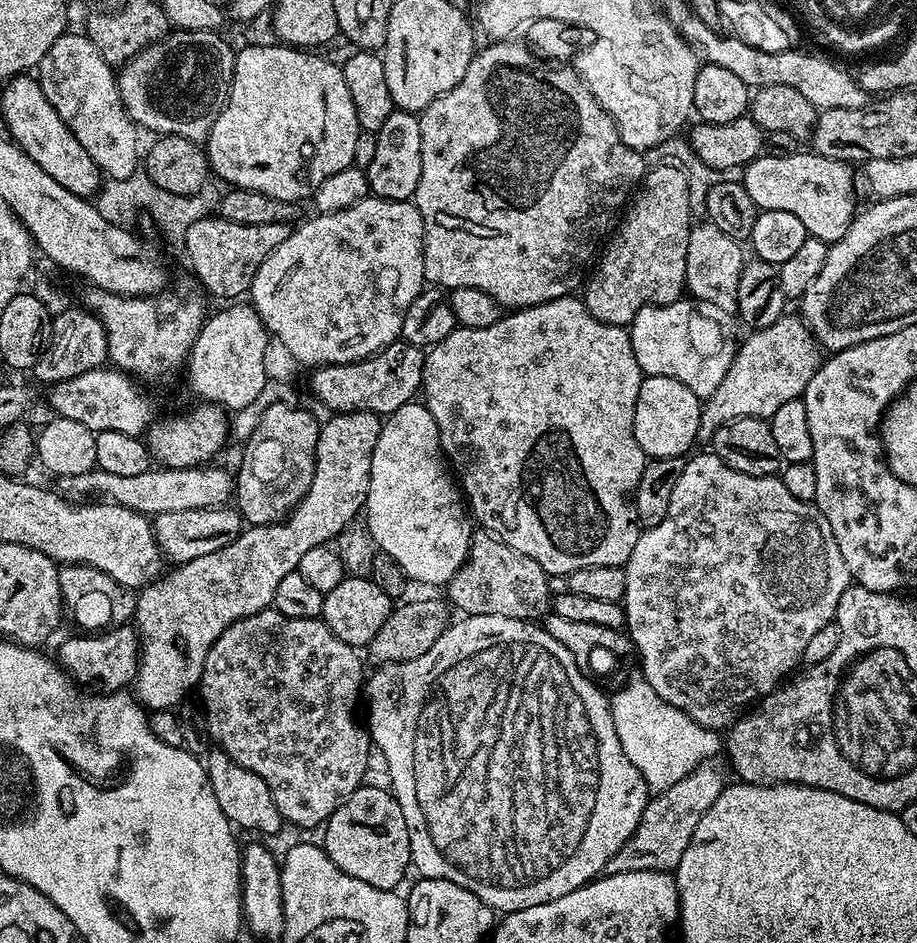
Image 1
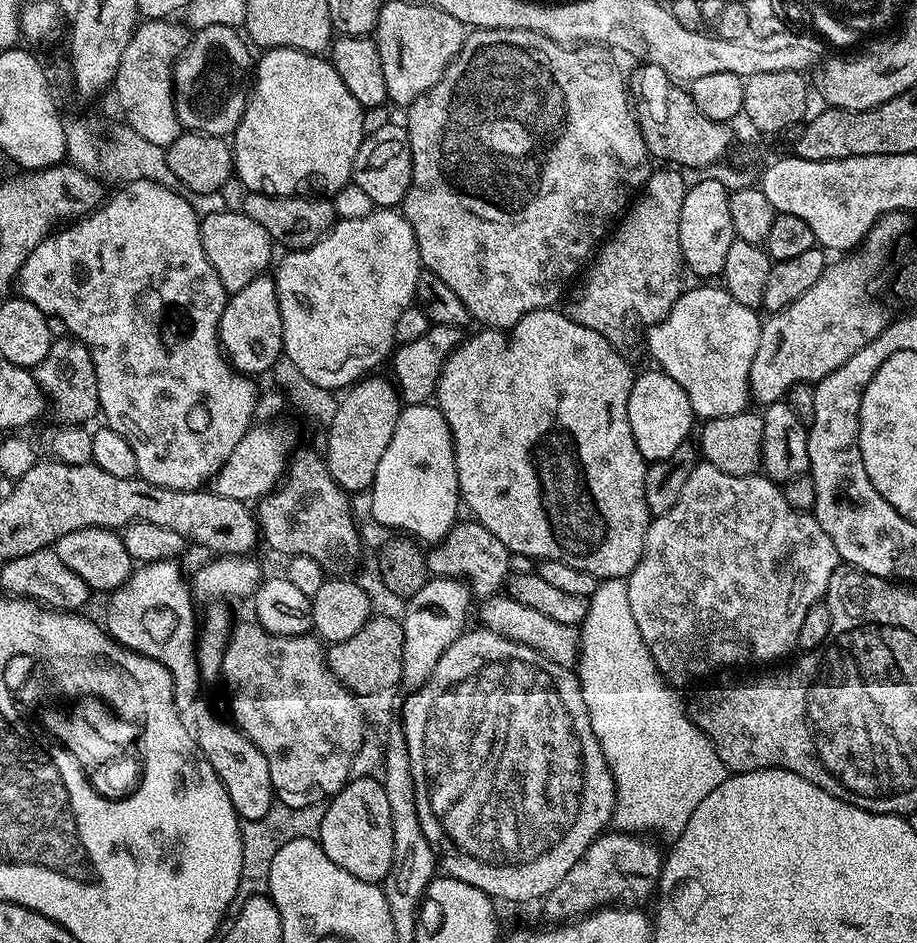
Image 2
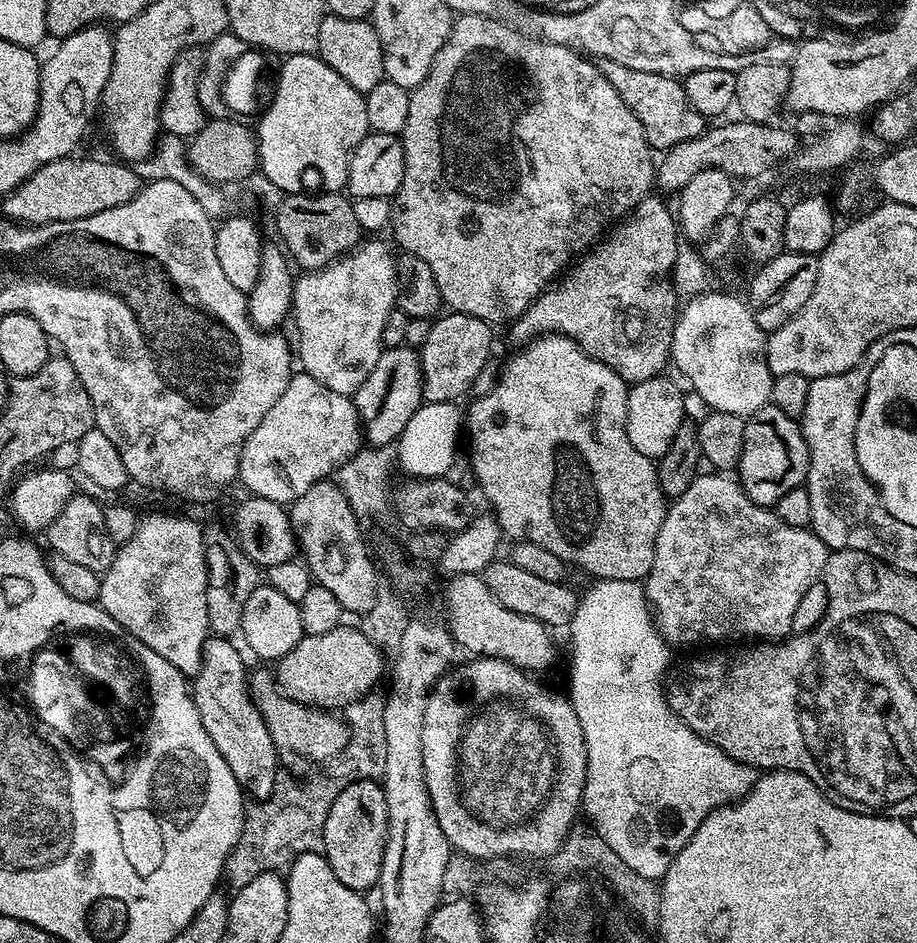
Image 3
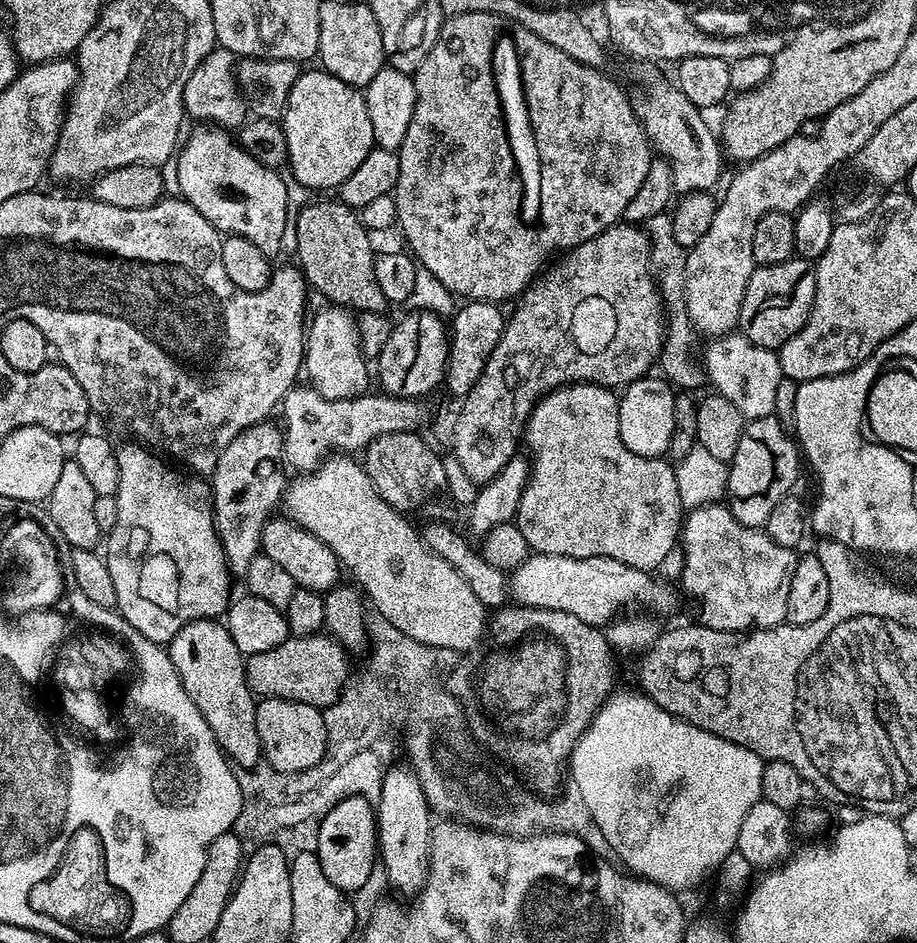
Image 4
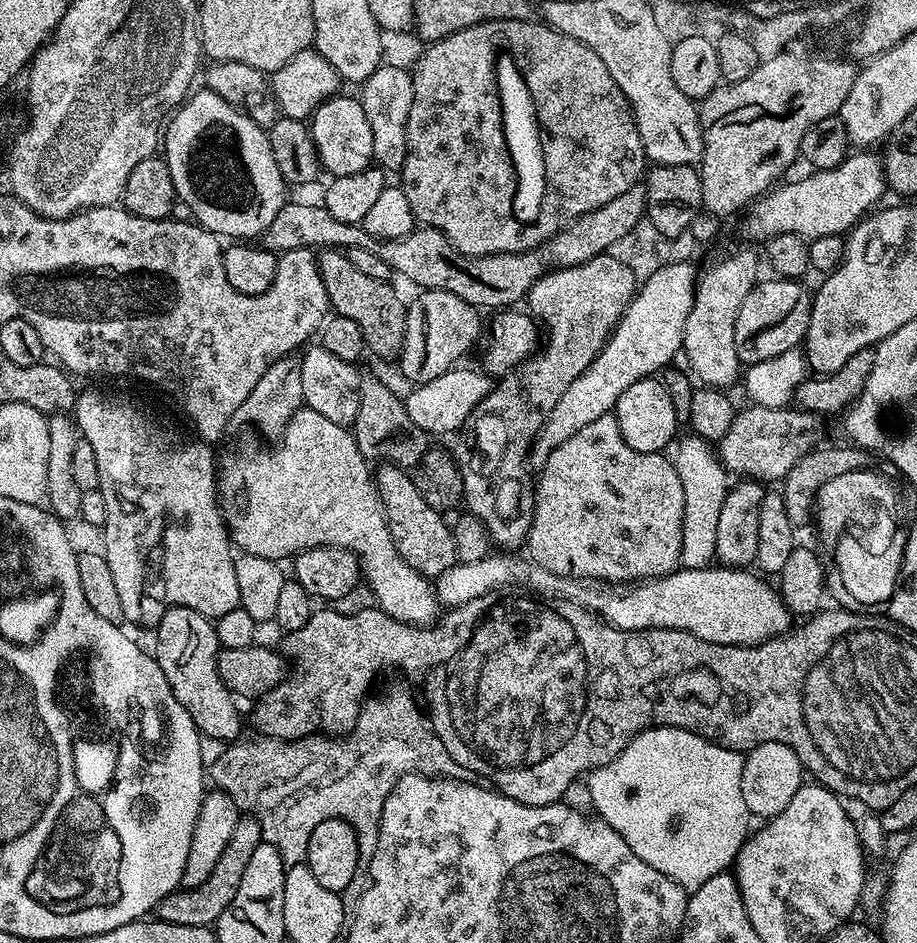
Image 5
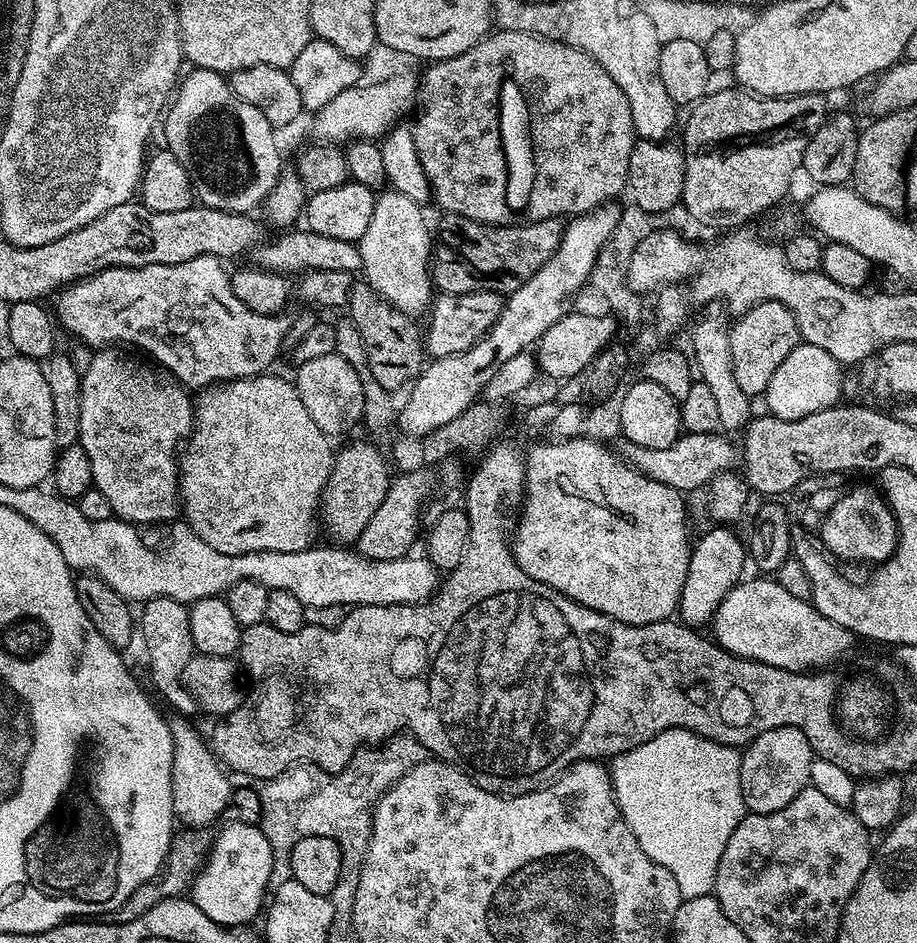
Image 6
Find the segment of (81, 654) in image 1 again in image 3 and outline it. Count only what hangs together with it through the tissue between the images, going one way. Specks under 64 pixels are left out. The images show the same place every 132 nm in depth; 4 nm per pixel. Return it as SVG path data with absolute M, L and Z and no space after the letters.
M152 512L149 516L141 515L136 522L134 538L130 538L130 542L117 547L114 562L110 562L110 566L101 575L98 603L106 614L110 614L110 618L114 618L114 622L118 622L134 638L138 638L138 642L150 646L150 650L154 650L154 654L162 654L162 658L166 658L166 662L170 662L170 666L177 668L185 678L194 678L200 669L204 643L210 639L208 615L206 614L207 585L208 567L206 566L206 554L204 553L204 528L201 525L196 525L188 516L175 516L172 512Z

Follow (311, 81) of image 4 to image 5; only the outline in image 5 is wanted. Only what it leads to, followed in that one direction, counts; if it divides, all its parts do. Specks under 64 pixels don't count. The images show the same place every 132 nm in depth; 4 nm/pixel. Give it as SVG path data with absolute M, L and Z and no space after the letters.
M337 94L318 105L310 117L310 127L314 146L320 155L325 173L333 177L346 174L358 174L373 163L374 134L370 134L370 121L366 119L366 110L362 110L355 95Z

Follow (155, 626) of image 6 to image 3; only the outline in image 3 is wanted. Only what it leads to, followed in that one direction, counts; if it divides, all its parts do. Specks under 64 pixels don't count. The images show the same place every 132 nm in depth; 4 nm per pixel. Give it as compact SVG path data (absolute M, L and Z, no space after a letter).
M213 635L204 643L200 669L190 684L192 701L198 710L198 718L202 718L202 726L206 726L206 734L210 734L210 742L214 742L214 746L218 746L218 754L222 754L226 766L230 766L230 774L234 774L245 797L256 802L264 801L272 793L278 773L276 747L274 738L270 738L270 730L266 730L266 722L262 718L262 714L256 709L255 702L252 701L252 693L248 690L249 669L244 669L244 660L232 643L231 639L218 635Z

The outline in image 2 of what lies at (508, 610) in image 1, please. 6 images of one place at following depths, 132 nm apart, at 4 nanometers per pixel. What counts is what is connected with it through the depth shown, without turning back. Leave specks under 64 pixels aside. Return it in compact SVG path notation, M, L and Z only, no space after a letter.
M475 518L467 519L461 519L457 522L448 532L448 537L427 553L428 571L433 577L455 576L463 580L471 589L473 597L487 598L497 595L505 587L510 575L510 567L508 568L509 550L506 546L502 546L502 542L498 542L498 538L494 538L494 534L490 534L490 530L486 530L486 526L482 526Z

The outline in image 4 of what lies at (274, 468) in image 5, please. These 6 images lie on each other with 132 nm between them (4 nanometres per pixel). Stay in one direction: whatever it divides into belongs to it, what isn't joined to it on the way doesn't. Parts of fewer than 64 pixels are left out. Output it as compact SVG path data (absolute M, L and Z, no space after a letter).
M333 454L314 472L305 472L295 477L297 480L287 485L286 504L288 500L287 519L314 534L340 560L345 569L352 571L351 579L358 585L365 597L372 599L376 607L375 615L390 622L403 634L408 634L415 641L430 647L445 647L467 654L480 639L485 639L486 629L490 624L489 609L474 595L474 590L446 562L446 558L438 558L434 550L430 550L424 537L411 524L409 517L388 503L374 490L374 482L370 482L368 471L359 459L348 454Z

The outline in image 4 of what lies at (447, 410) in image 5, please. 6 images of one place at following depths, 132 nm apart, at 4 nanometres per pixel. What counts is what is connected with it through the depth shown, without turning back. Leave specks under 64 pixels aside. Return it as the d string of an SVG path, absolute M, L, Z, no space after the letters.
M293 386L292 389L285 394L282 401L282 412L284 408L284 424L282 423L282 431L284 433L284 463L289 469L297 468L295 471L300 474L317 471L320 465L333 454L359 453L361 450L367 448L369 442L382 434L388 434L390 432L416 432L417 430L420 430L420 427L422 427L428 420L428 408L424 405L425 401L420 398L407 400L401 396L386 396L383 394L375 394L376 396L372 396L373 394L365 394L363 396L355 396L354 398L346 398L345 400L331 400L330 398L322 398L322 394L318 394L316 388L311 386L305 386L305 388L300 387L301 386Z

